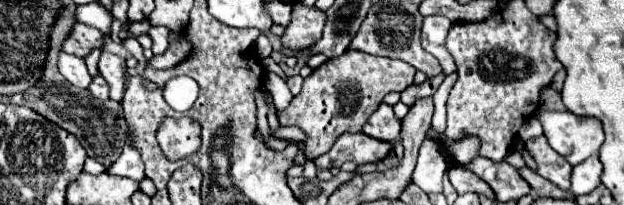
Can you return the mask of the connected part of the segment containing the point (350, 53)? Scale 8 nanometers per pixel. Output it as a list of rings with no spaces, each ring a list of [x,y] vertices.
[[[347,49],[341,57],[329,59],[327,63],[317,67],[303,81],[301,93],[293,97],[291,105],[285,111],[279,113],[279,123],[283,127],[299,127],[307,135],[307,159],[317,159],[319,155],[327,153],[343,133],[359,133],[371,113],[381,105],[383,97],[391,91],[403,91],[413,83],[414,76],[415,68],[403,61]]]

